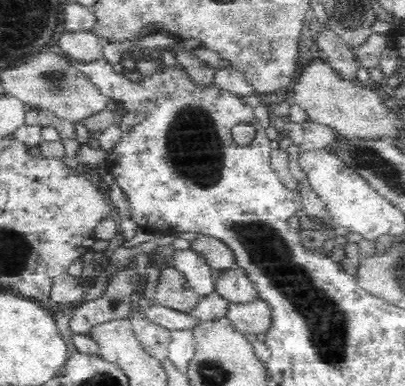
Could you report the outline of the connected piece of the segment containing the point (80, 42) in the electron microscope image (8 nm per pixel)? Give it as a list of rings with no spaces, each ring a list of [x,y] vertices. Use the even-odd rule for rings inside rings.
[[[59,30],[54,42],[57,47],[63,49],[68,59],[75,62],[89,63],[103,55],[103,42],[93,32],[77,31],[69,33]]]

